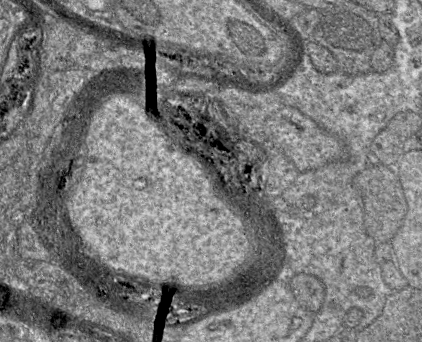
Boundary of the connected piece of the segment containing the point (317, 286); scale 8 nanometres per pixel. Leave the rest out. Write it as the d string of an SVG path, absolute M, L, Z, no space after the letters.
M306 273L287 276L295 299L308 311L313 314L317 313L325 297L325 288L322 282L315 276Z

